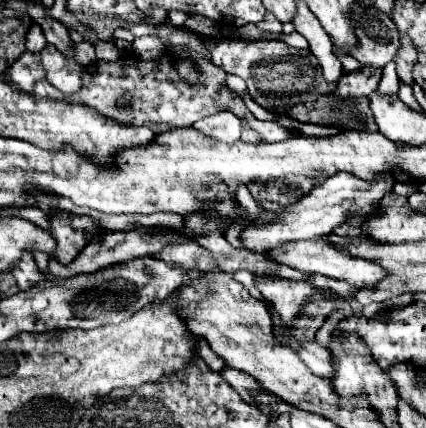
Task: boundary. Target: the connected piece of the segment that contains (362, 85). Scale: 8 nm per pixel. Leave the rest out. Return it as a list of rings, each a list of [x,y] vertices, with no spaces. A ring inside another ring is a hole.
[[[363,65],[359,71],[345,73],[335,87],[335,95],[339,97],[361,97],[361,95],[371,95],[377,85],[379,85],[381,69],[377,67],[367,67]]]

